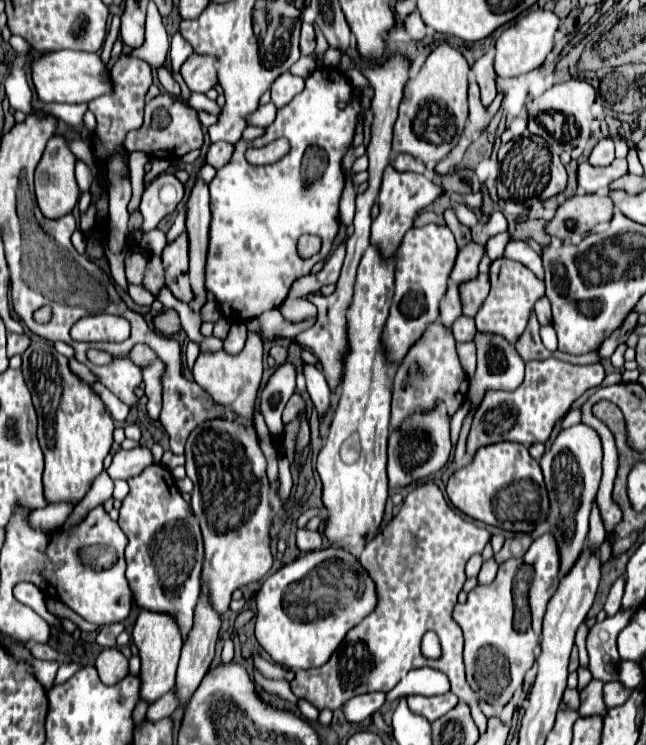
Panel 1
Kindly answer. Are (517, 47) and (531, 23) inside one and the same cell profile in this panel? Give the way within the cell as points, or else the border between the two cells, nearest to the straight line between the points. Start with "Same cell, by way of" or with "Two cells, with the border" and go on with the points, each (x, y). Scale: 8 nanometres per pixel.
Same cell, by way of (520, 35)

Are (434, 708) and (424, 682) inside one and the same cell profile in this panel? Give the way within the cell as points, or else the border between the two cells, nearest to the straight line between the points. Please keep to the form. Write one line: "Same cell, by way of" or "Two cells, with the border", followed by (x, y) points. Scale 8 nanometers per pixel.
Two cells, with the border (407, 697), (411, 695), (422, 695), (430, 697), (451, 691)

